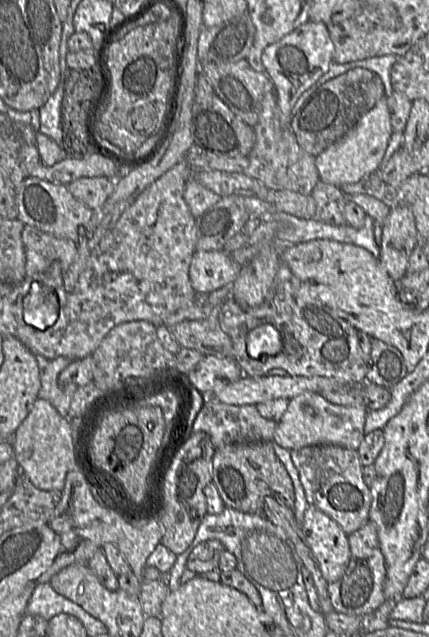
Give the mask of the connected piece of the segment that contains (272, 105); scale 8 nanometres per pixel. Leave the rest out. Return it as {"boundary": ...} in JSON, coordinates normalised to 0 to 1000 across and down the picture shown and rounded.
{"boundary":[[[627,143],[615,149],[601,192],[590,201],[597,221],[578,243],[580,259],[566,272],[606,283],[627,297],[676,298],[706,306],[725,306],[732,292],[746,283],[734,259],[737,245],[697,228],[678,198],[655,198],[639,143]]]}

